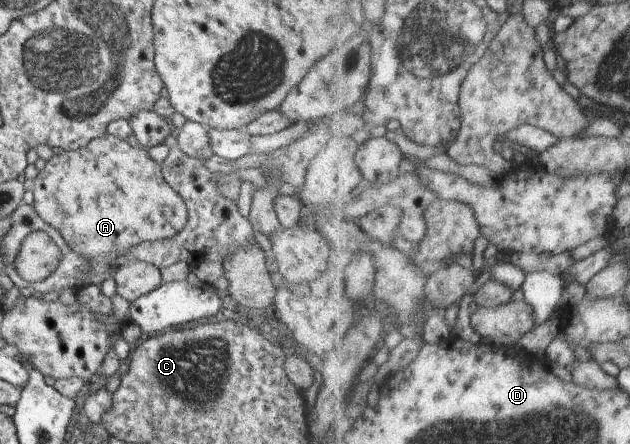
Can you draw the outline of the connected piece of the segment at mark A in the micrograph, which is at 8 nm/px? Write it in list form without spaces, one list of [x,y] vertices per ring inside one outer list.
[[[108,133],[91,139],[76,151],[61,152],[45,161],[44,167],[33,179],[31,189],[33,208],[42,221],[51,225],[63,237],[75,254],[89,261],[89,271],[82,273],[84,288],[89,284],[99,286],[114,270],[117,257],[140,242],[159,240],[176,235],[187,222],[187,207],[161,176],[161,167],[138,144],[131,148],[126,140]]]

